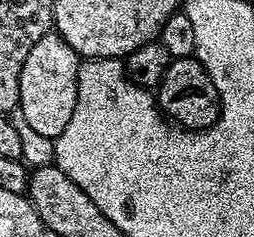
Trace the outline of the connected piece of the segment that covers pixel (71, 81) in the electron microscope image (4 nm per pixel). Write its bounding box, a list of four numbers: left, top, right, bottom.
[17,30,81,140]

